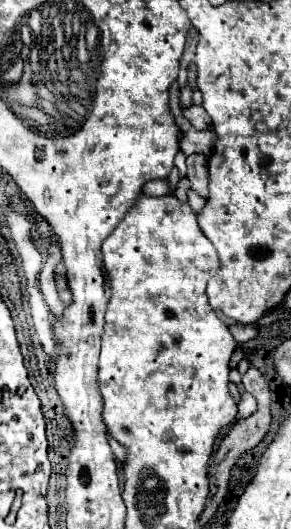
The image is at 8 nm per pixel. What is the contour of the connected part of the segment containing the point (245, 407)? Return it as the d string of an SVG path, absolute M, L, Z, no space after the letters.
M247 394L247 398L241 398L241 402L239 402L237 420L239 420L239 418L247 418L247 416L251 416L251 414L255 412L255 408L257 408L257 402L255 402L255 398L253 398L251 394Z

